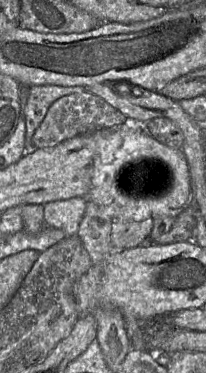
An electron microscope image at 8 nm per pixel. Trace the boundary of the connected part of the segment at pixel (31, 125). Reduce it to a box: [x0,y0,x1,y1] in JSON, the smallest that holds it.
[23,85,89,153]

